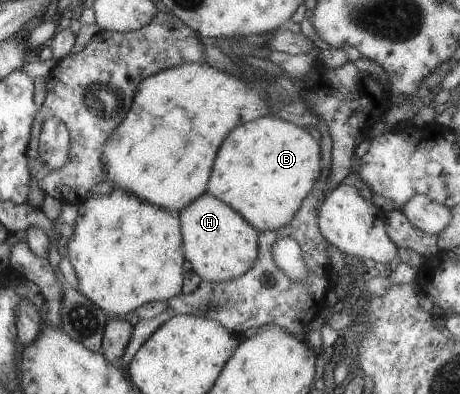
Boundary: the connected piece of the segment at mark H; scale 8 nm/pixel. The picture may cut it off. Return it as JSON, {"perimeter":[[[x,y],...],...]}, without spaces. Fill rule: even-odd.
{"perimeter":[[[204,193],[190,201],[182,211],[179,211],[180,235],[182,239],[182,253],[192,271],[200,277],[201,281],[210,283],[228,282],[240,275],[244,275],[248,269],[252,268],[257,255],[257,230],[246,223],[232,207],[224,205],[216,197]]]}

